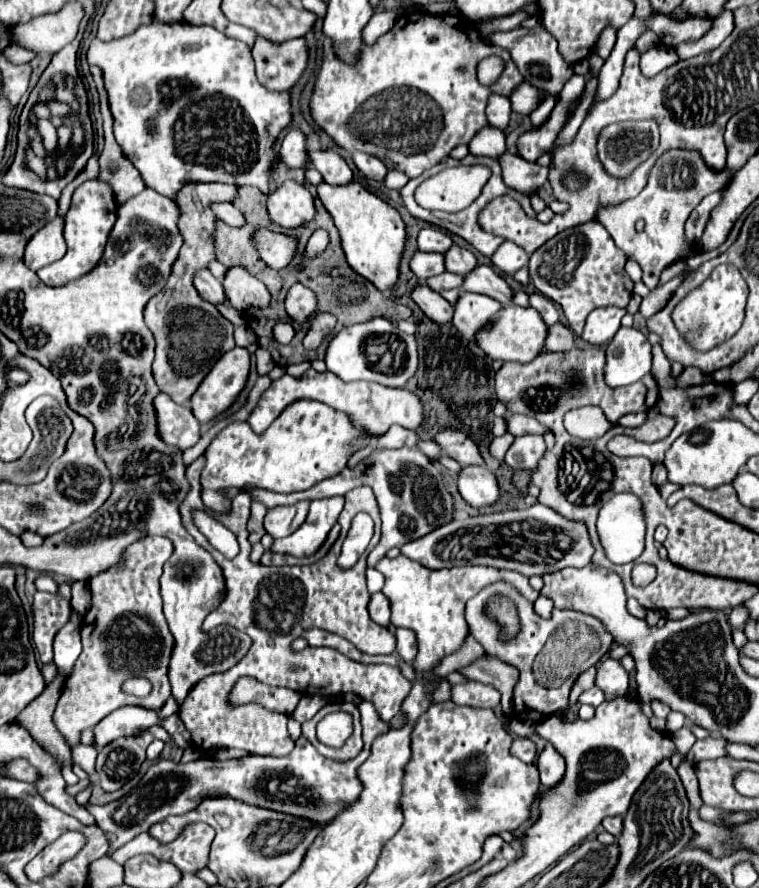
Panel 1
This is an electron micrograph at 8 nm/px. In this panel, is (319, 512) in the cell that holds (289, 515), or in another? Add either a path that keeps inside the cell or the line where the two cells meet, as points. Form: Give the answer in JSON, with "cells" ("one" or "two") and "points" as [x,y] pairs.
{"cells":"two","points":[[274,539],[289,537],[301,527],[301,524],[306,520],[310,501]]}

